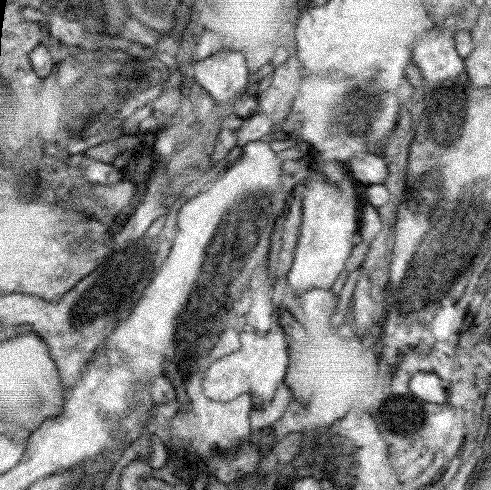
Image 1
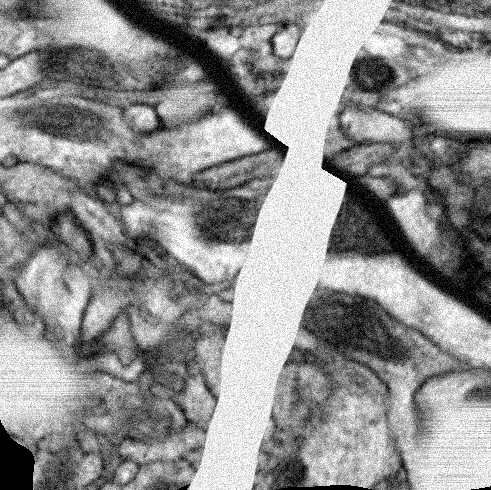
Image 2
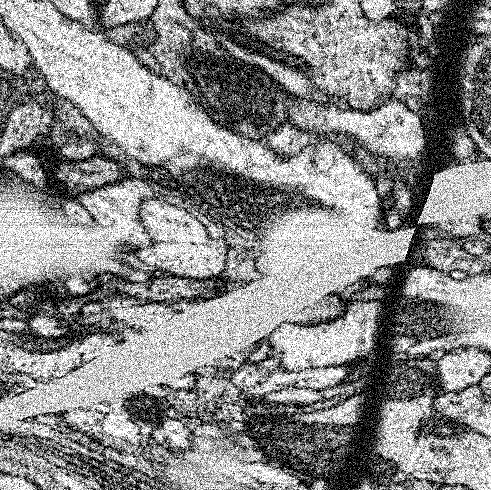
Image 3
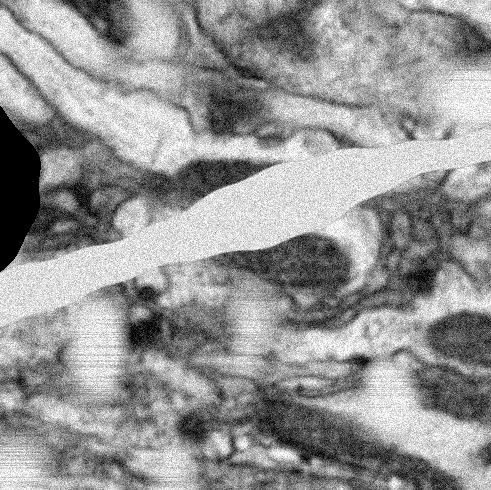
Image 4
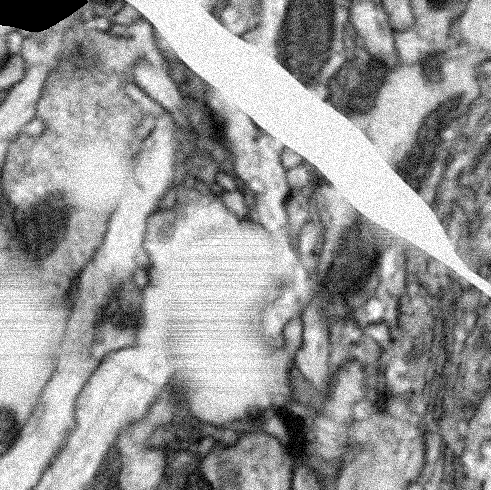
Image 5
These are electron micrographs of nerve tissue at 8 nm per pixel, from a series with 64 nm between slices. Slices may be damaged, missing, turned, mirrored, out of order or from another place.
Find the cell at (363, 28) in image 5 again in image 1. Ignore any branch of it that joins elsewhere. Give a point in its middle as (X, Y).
(436, 52)

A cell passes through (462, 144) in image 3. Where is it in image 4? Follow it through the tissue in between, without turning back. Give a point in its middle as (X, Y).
(319, 56)

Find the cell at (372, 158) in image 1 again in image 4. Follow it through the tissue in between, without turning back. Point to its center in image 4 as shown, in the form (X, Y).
(407, 363)

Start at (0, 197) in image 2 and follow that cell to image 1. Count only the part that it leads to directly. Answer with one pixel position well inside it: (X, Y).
(281, 54)

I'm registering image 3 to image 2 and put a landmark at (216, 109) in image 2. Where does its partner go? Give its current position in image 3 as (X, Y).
(339, 369)

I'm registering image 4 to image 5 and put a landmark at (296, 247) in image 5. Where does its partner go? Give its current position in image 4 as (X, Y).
(308, 372)

